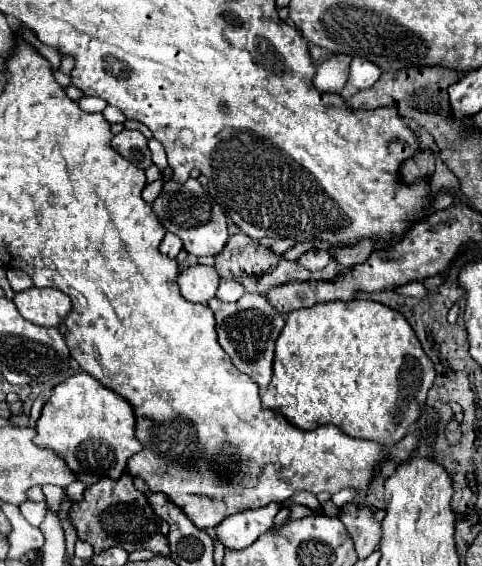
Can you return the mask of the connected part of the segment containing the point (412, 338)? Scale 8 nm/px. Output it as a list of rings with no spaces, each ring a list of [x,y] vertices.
[[[354,299],[348,303],[330,301],[286,315],[286,325],[276,341],[274,375],[262,393],[262,407],[282,413],[300,429],[314,429],[330,423],[340,427],[348,437],[390,447],[418,421],[434,377],[432,359],[422,351],[416,333],[398,311],[370,299]]]

